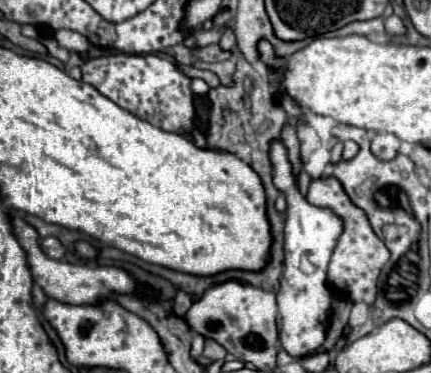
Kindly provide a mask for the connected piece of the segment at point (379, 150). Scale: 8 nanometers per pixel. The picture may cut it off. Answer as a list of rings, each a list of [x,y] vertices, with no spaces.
[[[377,133],[373,139],[371,139],[371,151],[377,159],[381,161],[389,161],[393,159],[397,153],[399,153],[399,139],[391,133]]]

